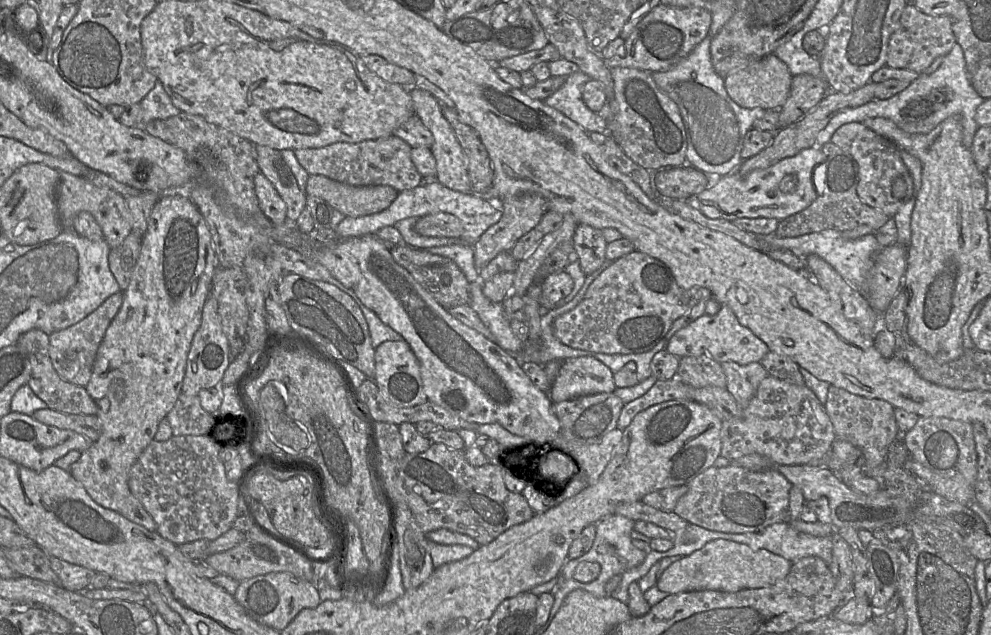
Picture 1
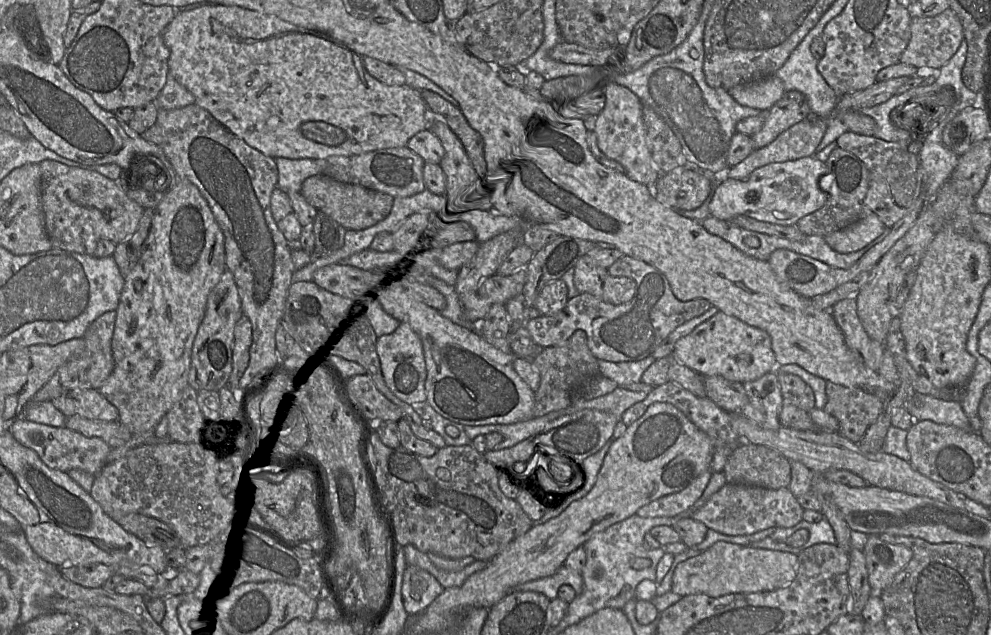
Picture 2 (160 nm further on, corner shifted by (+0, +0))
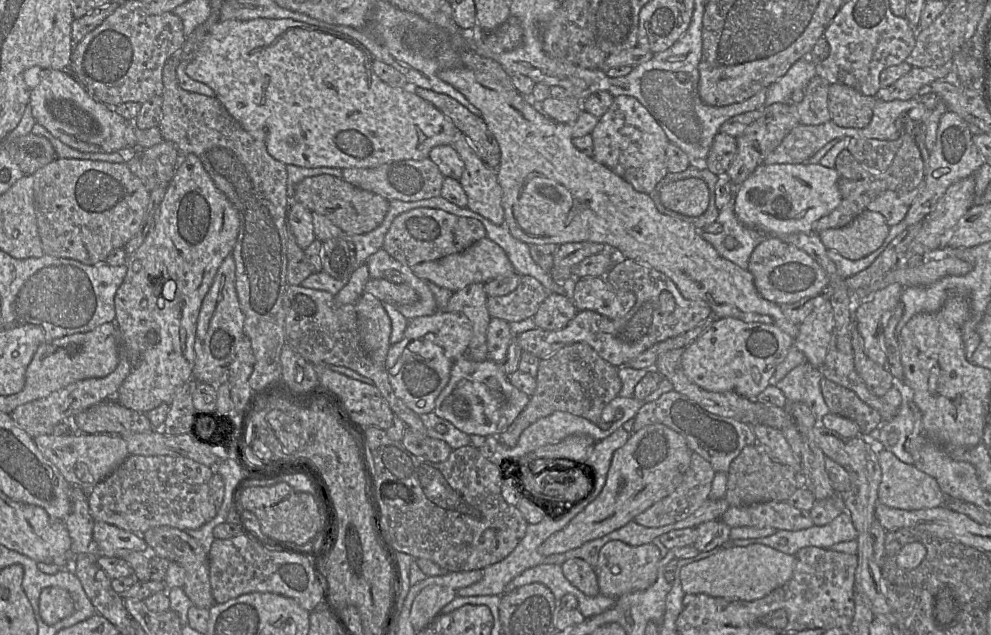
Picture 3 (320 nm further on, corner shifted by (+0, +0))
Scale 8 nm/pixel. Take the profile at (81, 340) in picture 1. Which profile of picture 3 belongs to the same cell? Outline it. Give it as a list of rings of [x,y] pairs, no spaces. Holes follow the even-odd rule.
[[[121,337],[121,350],[116,369],[103,378],[89,378],[74,382],[60,390],[52,392],[45,398],[34,400],[17,407],[11,414],[12,420],[32,439],[40,435],[54,433],[54,428],[62,421],[72,421],[74,417],[117,393],[119,387],[130,373],[128,357],[124,355],[124,345]]]

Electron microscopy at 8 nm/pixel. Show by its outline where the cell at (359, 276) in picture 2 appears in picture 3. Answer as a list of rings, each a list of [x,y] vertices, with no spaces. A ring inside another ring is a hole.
[[[384,277],[370,278],[365,284],[364,293],[394,306],[411,305],[419,300],[417,292],[407,283],[393,283]]]

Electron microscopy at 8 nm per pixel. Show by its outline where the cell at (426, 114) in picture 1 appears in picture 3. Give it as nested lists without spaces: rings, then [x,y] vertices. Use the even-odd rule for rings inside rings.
[[[460,134],[451,145],[464,163],[459,182],[467,195],[467,208],[496,225],[504,225],[502,189],[497,171],[484,164],[464,134]]]

